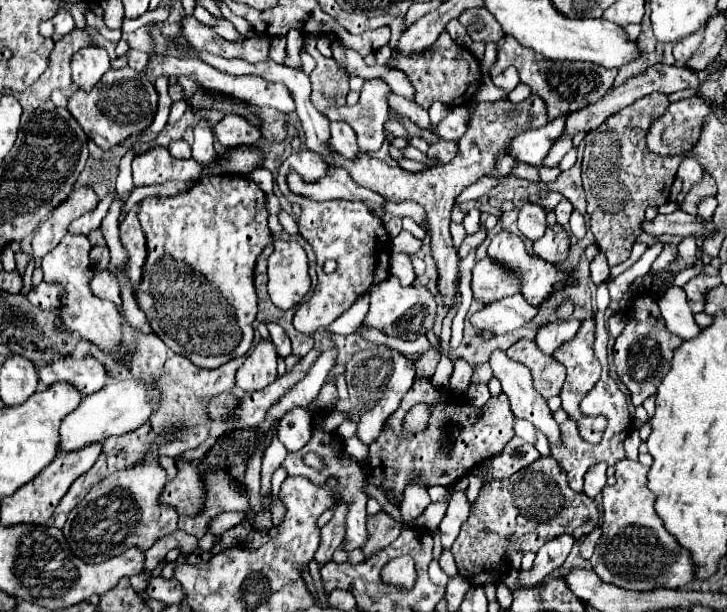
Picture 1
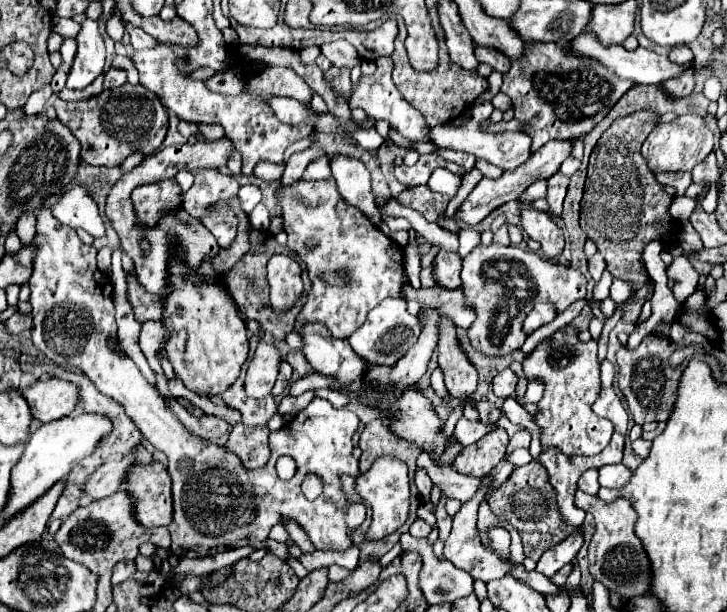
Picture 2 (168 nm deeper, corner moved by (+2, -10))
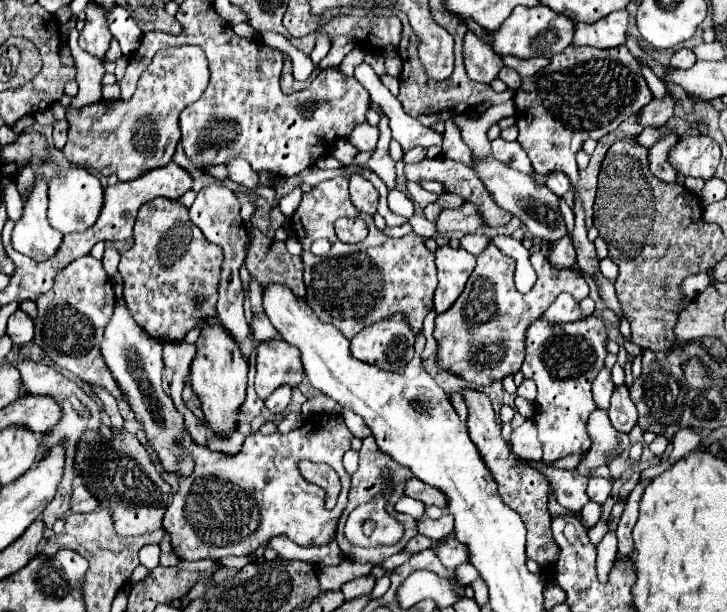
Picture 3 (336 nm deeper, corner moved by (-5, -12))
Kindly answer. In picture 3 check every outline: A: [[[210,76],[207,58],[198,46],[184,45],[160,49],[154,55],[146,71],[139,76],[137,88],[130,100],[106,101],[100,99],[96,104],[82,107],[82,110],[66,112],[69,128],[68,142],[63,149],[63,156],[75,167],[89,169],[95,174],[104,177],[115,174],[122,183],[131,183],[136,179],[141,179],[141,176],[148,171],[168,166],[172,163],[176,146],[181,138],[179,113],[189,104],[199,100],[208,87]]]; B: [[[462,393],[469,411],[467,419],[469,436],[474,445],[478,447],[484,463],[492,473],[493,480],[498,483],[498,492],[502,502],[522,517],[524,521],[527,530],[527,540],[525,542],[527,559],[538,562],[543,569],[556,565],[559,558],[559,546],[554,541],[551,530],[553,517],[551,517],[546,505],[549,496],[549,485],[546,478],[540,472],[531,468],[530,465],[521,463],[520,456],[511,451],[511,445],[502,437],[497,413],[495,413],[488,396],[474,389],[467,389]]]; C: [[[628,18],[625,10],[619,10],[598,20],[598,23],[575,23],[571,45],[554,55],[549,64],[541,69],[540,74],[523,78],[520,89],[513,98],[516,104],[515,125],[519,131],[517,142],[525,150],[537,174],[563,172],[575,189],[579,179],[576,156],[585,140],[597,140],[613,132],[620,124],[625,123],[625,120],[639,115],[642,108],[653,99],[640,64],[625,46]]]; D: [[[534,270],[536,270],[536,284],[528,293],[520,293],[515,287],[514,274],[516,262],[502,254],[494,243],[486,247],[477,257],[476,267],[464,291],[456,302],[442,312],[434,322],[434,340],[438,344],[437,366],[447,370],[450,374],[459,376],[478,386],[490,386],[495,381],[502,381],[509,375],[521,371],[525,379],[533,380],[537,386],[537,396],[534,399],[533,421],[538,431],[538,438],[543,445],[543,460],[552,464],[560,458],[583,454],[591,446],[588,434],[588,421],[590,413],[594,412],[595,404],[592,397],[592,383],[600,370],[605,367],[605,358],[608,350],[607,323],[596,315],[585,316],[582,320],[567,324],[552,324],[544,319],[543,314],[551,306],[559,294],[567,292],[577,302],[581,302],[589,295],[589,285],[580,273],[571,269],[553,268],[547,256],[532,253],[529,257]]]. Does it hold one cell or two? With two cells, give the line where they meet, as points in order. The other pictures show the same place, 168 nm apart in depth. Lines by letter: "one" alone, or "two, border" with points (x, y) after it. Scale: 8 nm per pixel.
A: one
B: one
C: two, border (624, 45), (606, 48), (570, 46)
D: two, border (542, 317), (537, 317), (525, 329), (525, 349), (520, 367), (521, 370)

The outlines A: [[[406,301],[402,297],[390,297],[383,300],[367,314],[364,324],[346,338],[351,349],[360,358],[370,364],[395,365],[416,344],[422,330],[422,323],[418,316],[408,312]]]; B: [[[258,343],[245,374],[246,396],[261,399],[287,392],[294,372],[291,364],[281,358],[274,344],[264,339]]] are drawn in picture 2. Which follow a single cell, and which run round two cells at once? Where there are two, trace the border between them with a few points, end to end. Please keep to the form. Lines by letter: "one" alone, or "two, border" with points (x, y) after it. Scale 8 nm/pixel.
A: one
B: two, border (282, 359), (278, 365), (276, 378), (270, 390), (271, 394)

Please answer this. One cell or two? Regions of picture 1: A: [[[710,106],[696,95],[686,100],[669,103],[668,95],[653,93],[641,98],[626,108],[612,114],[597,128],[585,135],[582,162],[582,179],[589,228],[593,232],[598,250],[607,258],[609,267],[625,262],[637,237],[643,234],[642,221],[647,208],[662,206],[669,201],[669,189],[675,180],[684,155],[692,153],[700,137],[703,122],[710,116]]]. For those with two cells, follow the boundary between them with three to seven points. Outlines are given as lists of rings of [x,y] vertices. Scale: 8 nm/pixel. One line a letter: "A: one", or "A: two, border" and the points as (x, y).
A: two, border (670, 104), (648, 126), (644, 138), (645, 144), (651, 152), (660, 155), (683, 155)

